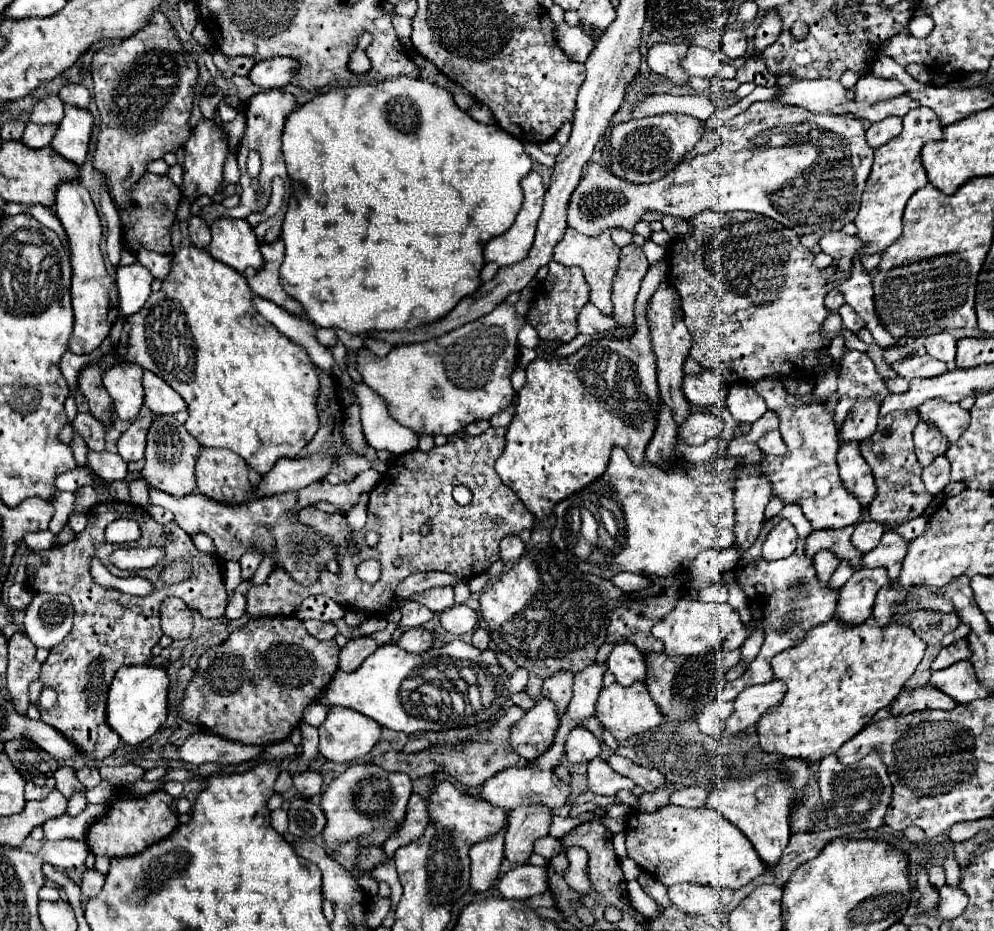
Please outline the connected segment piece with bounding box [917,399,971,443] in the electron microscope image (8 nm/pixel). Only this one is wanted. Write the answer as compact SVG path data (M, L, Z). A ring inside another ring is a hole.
M941 399L925 401L917 411L925 421L935 423L945 433L949 443L955 443L971 421L969 411L965 411L959 403L947 403Z

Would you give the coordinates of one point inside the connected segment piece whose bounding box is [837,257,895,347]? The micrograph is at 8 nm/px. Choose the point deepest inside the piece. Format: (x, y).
(856, 289)

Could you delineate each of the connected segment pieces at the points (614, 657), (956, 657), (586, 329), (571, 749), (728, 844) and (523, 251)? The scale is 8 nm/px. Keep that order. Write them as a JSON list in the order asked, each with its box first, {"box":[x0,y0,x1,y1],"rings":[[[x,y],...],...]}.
[{"box":[607,641,645,687],"rings":[[[619,641],[613,645],[613,651],[607,659],[607,669],[615,675],[617,683],[623,687],[633,681],[645,679],[645,659],[643,653],[629,641]]]},{"box":[931,639,971,673],"rings":[[[961,639],[961,641],[957,641],[957,643],[953,643],[953,645],[949,645],[949,647],[943,647],[941,651],[939,651],[939,655],[935,657],[935,661],[931,663],[931,673],[933,671],[939,671],[939,669],[945,669],[945,667],[949,667],[949,665],[953,665],[953,663],[957,663],[957,661],[963,661],[963,659],[969,659],[971,657],[971,651],[969,651],[969,647],[967,647],[967,641],[965,639]]]},{"box":[577,301,615,335],"rings":[[[591,301],[581,309],[581,313],[577,317],[577,329],[579,329],[579,333],[595,335],[595,333],[605,333],[605,331],[609,331],[613,327],[615,327],[613,317],[599,313],[599,309]]]},{"box":[565,725,603,763],"rings":[[[581,725],[569,733],[565,743],[567,759],[573,763],[589,763],[591,759],[599,757],[601,747],[603,743],[593,733],[589,733],[589,729],[581,729]]]},{"box":[625,805,767,889],"rings":[[[665,805],[653,813],[633,811],[627,817],[625,833],[629,857],[667,887],[689,881],[711,885],[715,889],[739,889],[767,869],[751,841],[735,825],[709,807],[687,809]]]},{"box":[483,171,545,267],"rings":[[[531,171],[521,181],[521,185],[523,185],[525,199],[523,199],[523,207],[521,207],[513,227],[507,233],[487,241],[485,249],[483,249],[485,261],[497,263],[499,267],[515,265],[527,257],[527,253],[533,245],[537,219],[541,217],[543,195],[545,195],[545,187],[543,187],[541,177],[535,171]]]}]

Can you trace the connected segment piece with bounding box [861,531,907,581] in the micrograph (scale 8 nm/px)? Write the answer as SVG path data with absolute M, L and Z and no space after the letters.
M885 531L877 549L861 555L861 567L885 567L889 569L889 577L895 581L899 577L905 553L907 541L893 531Z

